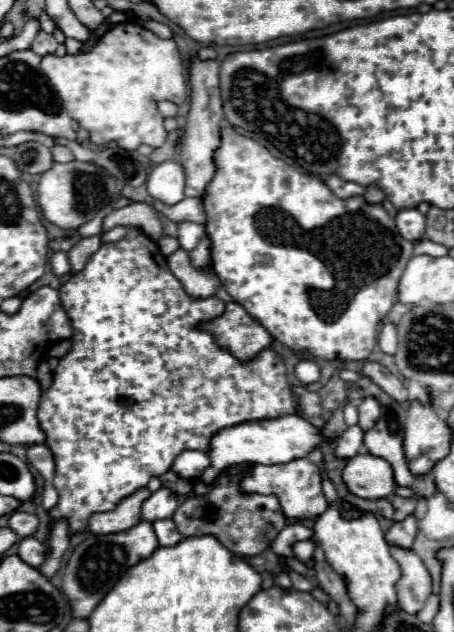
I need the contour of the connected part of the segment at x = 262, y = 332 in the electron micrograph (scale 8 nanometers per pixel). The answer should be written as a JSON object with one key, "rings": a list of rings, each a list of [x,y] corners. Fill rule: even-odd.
{"rings":[[[234,301],[226,303],[226,311],[218,319],[198,325],[198,329],[214,335],[218,347],[230,351],[242,363],[256,359],[260,351],[274,345],[274,337]]]}

